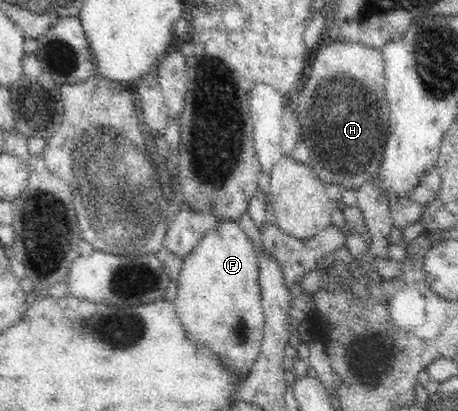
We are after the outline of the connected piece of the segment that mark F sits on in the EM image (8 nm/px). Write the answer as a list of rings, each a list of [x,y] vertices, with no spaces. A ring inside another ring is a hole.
[[[225,221],[214,232],[209,232],[199,245],[186,255],[177,280],[178,292],[173,304],[185,338],[199,348],[205,346],[209,354],[217,357],[219,364],[227,370],[227,374],[234,377],[231,388],[235,391],[250,376],[265,337],[265,316],[261,303],[257,254],[251,240],[239,227],[238,221]]]

